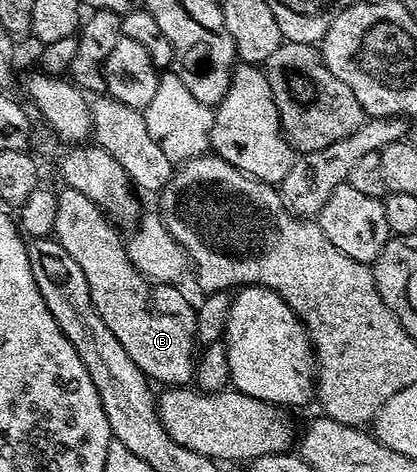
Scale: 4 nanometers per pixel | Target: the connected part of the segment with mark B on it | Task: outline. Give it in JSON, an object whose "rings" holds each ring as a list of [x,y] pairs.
{"rings":[[[65,187],[57,191],[57,208],[55,209],[55,225],[53,235],[58,243],[71,253],[71,258],[83,269],[83,277],[87,277],[87,289],[91,289],[91,301],[103,317],[103,325],[115,333],[119,345],[123,345],[127,357],[139,365],[139,369],[154,384],[189,385],[195,379],[195,340],[197,337],[196,306],[180,291],[180,286],[172,283],[154,283],[145,278],[129,260],[127,243],[117,231],[118,228],[109,217],[97,207],[89,197],[83,197],[75,189]]]}

